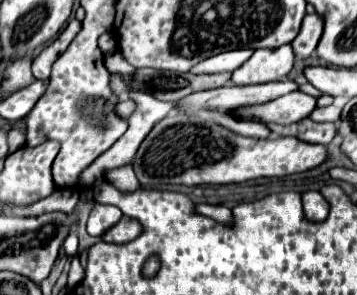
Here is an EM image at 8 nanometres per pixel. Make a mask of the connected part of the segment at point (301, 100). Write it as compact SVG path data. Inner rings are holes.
M294 91L264 105L246 105L226 113L238 119L250 119L250 121L262 121L262 123L272 121L272 123L290 125L310 117L314 109L316 109L316 97L306 95L302 91Z

